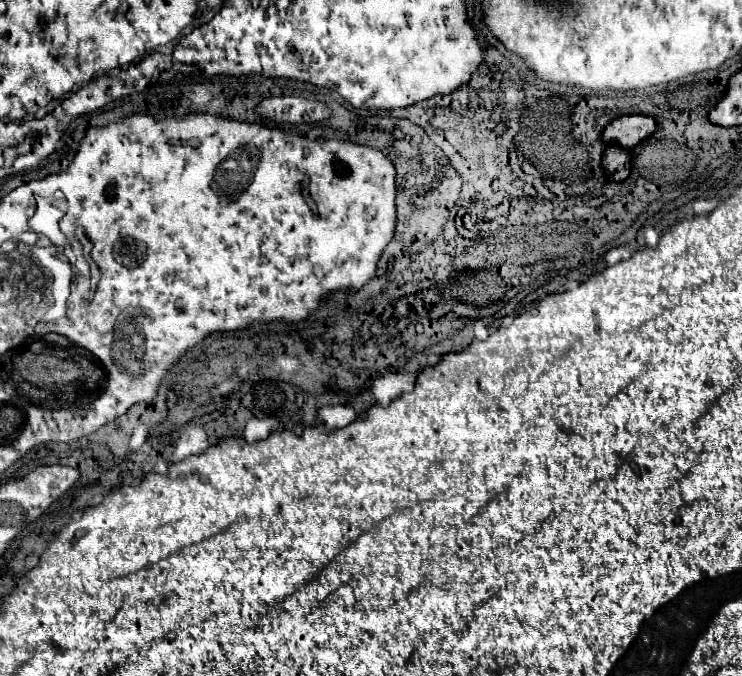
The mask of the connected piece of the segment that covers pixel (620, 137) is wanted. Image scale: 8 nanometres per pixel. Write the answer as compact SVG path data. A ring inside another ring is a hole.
M624 115L614 119L602 133L606 143L618 143L626 149L642 143L658 131L658 121L648 115Z

